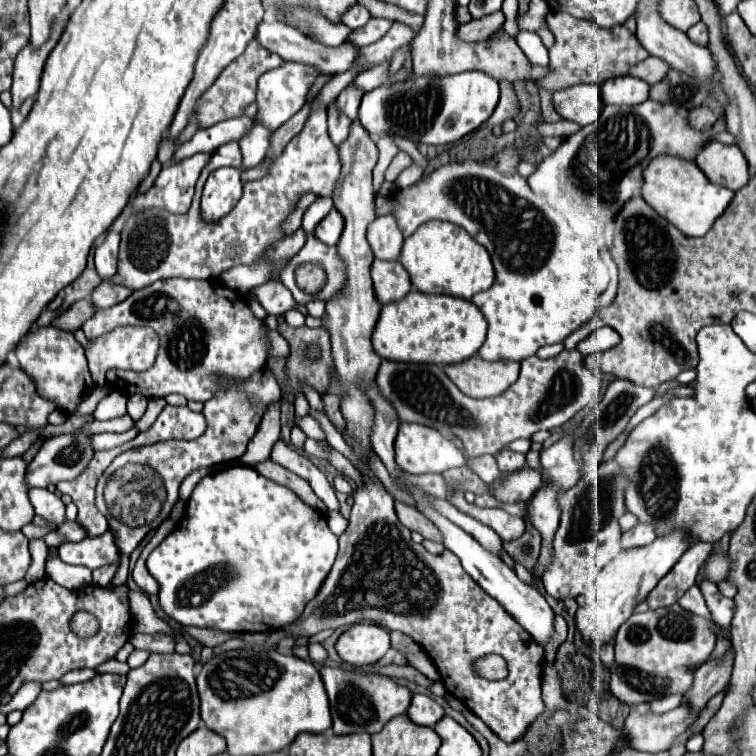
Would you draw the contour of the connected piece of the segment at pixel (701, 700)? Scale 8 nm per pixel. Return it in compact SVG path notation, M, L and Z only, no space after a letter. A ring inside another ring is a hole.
M730 650L728 654L724 654L718 660L704 662L694 672L694 686L684 696L684 702L690 704L694 710L702 710L706 706L706 702L714 694L722 692L728 686L730 674L732 674L732 666L734 666L734 650Z

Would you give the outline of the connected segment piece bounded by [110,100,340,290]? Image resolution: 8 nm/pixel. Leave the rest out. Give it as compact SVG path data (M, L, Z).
M316 100L312 104L312 112L306 120L306 128L288 142L282 156L272 162L272 170L268 176L260 180L244 182L244 192L238 204L230 214L220 218L218 226L210 226L202 220L200 214L200 196L204 182L210 172L222 166L242 166L242 156L238 142L228 142L220 146L210 162L204 166L198 182L196 194L192 198L192 206L186 214L170 214L166 210L150 208L144 212L132 212L126 220L120 236L120 258L118 272L110 282L128 286L132 290L144 288L156 280L164 278L204 278L216 280L224 270L230 270L238 264L256 262L256 258L276 240L284 238L280 234L280 224L294 210L300 194L314 192L318 196L332 196L334 184L340 174L340 158L336 154L336 146L328 138L326 130L326 106Z

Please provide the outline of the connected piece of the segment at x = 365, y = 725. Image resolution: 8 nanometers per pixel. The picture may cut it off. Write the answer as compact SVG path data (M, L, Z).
M320 668L320 674L326 686L326 694L330 698L334 734L376 734L382 730L382 726L386 726L392 716L404 714L410 706L410 690L396 684L388 676L364 676L356 672L344 672L340 668Z

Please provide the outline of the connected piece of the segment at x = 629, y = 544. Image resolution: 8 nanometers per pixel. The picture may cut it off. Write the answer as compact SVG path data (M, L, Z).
M638 524L636 528L628 530L622 534L622 548L640 548L640 546L646 546L646 544L652 544L656 538L652 526L644 526L644 524Z

